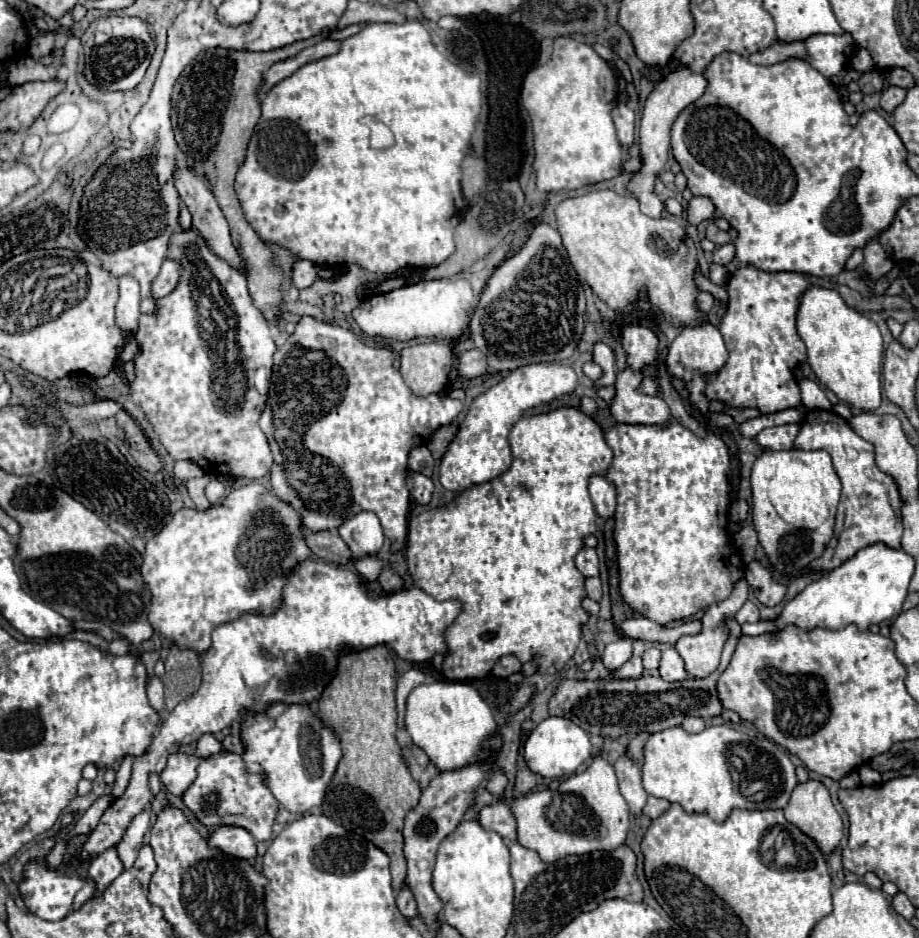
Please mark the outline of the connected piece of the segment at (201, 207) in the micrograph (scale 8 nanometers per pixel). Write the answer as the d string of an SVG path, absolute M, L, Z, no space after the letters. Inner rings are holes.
M179 169L177 177L175 177L175 187L183 199L183 203L187 205L191 217L193 217L193 229L205 239L207 247L221 257L223 261L227 261L233 269L245 273L245 261L241 259L239 251L235 249L233 241L231 241L231 233L229 233L229 225L225 223L225 215L221 215L221 209L217 207L217 199L213 199L213 193L209 191L209 187L191 171L191 169Z

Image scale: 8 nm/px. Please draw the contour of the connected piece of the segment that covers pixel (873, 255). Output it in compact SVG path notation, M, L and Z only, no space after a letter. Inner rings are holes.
M871 241L865 249L863 249L863 255L865 255L865 263L863 263L863 269L867 271L867 277L877 281L881 279L883 275L887 275L893 267L893 261L887 257L887 253L883 251L883 247L879 245L879 241Z

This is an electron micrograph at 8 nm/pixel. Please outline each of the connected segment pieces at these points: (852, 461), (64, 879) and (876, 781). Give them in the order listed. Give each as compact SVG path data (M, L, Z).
M811 409L803 417L803 423L799 427L793 447L803 449L803 451L813 451L813 449L827 451L833 459L833 469L837 471L837 475L841 479L841 487L843 487L841 501L839 501L839 513L837 513L837 525L841 525L841 529L835 531L837 547L835 547L835 539L833 539L827 545L827 549L823 551L823 555L811 563L809 569L831 571L831 569L839 567L841 563L845 563L847 559L851 559L859 549L873 545L877 541L883 541L893 549L901 547L901 533L903 533L901 517L899 517L901 495L897 491L895 481L887 473L877 469L873 445L869 441L861 439L849 427L849 423L843 417L839 417L837 413L823 411L823 409Z
M39 861L27 865L19 893L33 915L47 921L61 921L71 911L73 897L83 885L83 879L65 875L59 869L51 871Z
M863 765L857 773L861 777L861 785L865 785L865 787L877 787L877 785L881 785L881 775L875 769L871 769L869 765Z

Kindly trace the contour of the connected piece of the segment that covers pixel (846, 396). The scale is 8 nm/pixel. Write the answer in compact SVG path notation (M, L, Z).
M811 285L801 297L797 331L807 345L807 363L825 387L861 411L875 411L881 405L883 339L877 325L865 313L845 305L837 291Z

